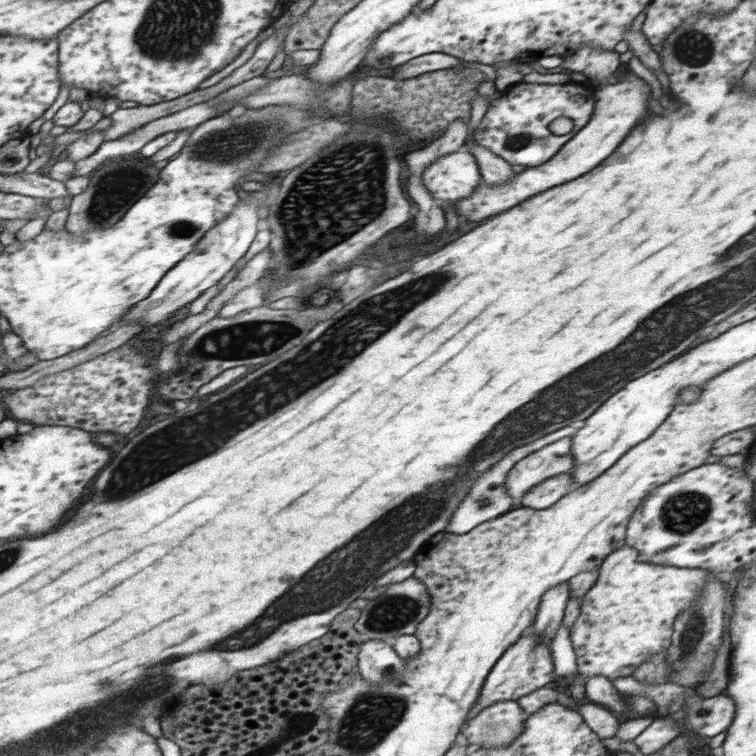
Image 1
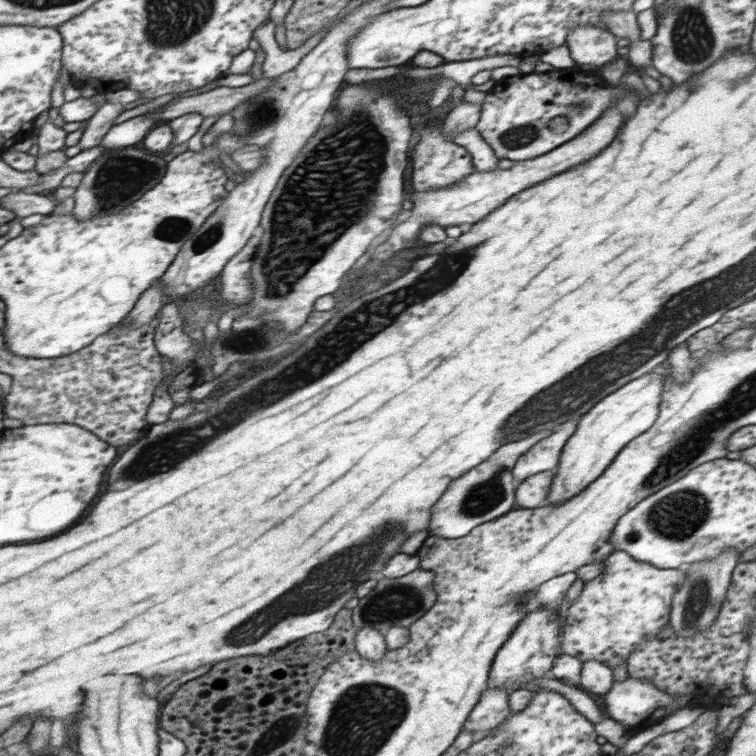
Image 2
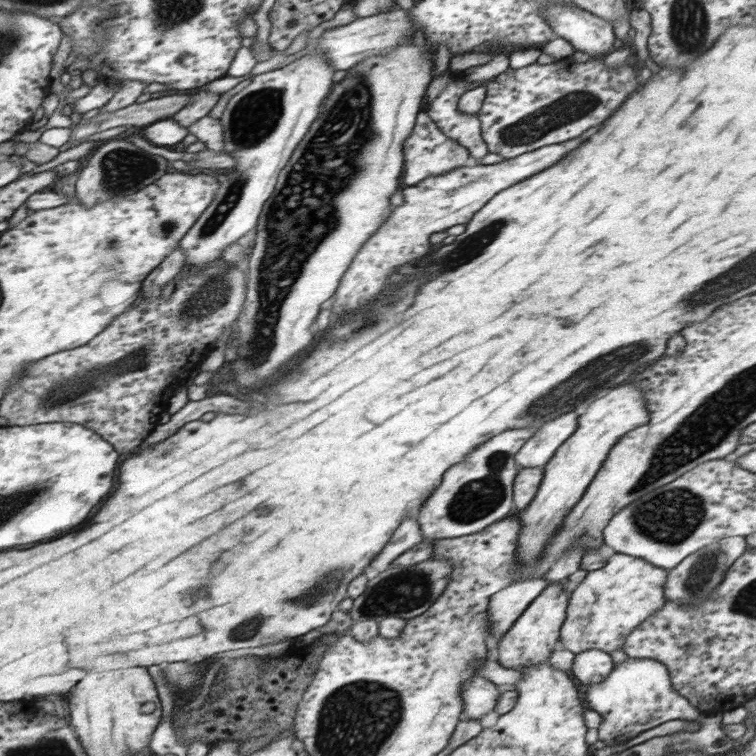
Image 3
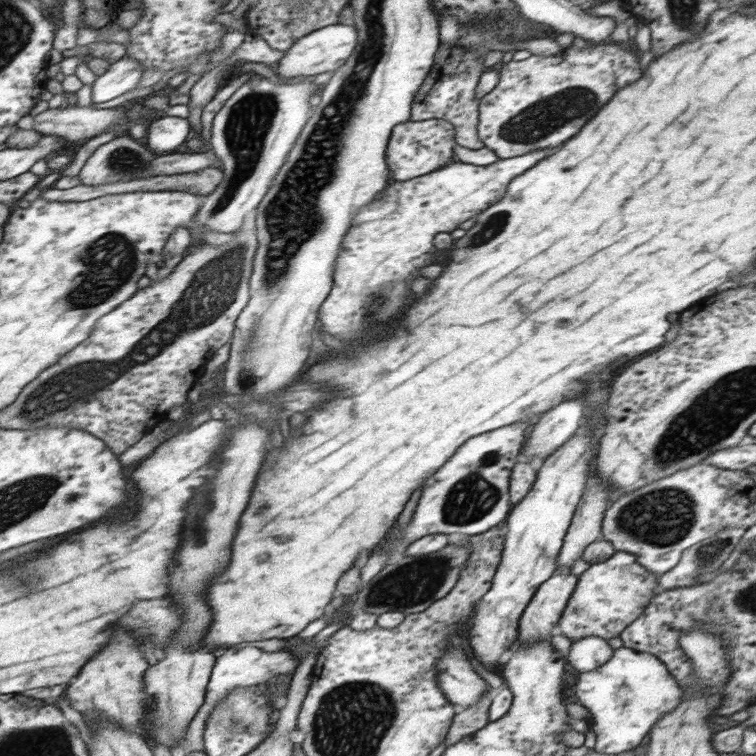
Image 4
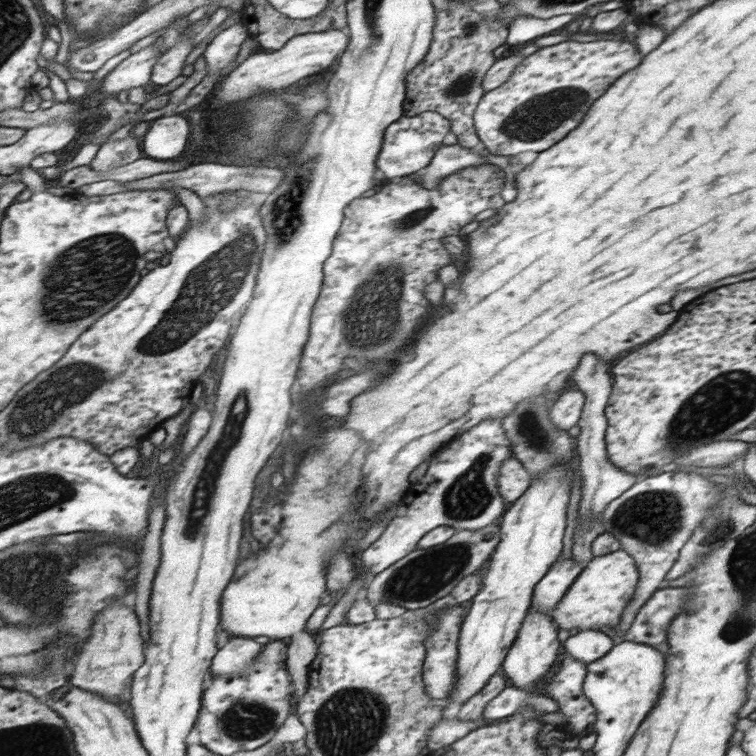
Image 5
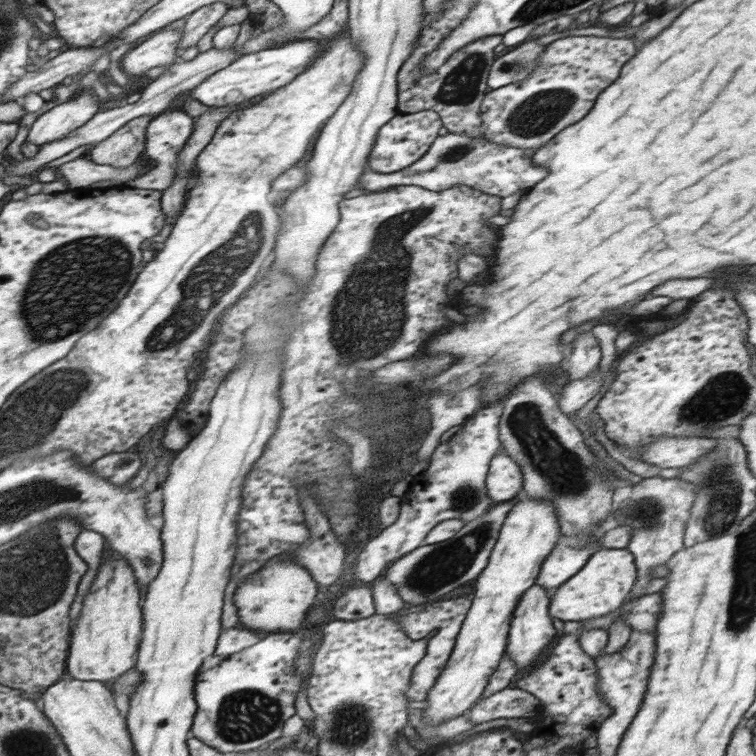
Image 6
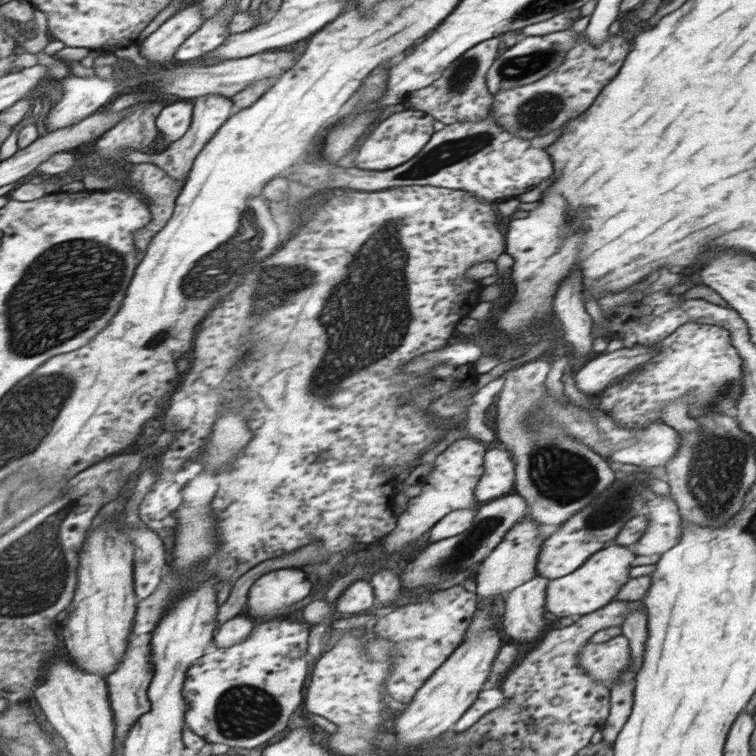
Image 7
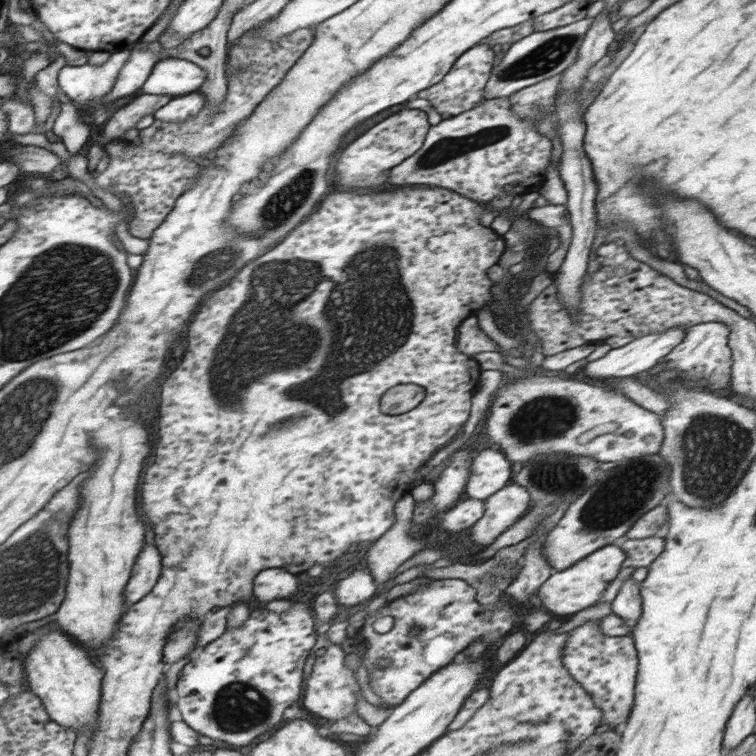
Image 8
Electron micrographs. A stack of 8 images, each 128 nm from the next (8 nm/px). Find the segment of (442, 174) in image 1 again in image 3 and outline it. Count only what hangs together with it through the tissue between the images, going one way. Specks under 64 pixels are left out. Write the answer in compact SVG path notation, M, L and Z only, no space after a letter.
M424 110L417 114L412 133L404 141L403 154L405 158L404 173L402 172L400 179L406 186L414 186L414 184L430 176L440 175L456 167L471 163L469 150L444 134Z

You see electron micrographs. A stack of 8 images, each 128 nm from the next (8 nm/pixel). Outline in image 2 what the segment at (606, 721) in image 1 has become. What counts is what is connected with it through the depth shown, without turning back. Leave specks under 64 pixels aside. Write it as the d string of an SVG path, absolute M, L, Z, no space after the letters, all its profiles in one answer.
M545 676L536 685L548 691L554 691L560 695L564 695L576 710L583 716L586 716L593 724L597 724L606 718L602 714L602 710L596 705L594 699L574 685L566 685L563 684L561 679L548 679Z

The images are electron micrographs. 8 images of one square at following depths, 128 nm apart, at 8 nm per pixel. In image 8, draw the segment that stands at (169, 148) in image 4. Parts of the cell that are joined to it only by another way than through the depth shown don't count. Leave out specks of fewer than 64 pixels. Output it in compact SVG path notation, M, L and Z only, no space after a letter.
M200 90L185 95L174 96L173 99L158 109L154 114L155 119L166 121L188 121L204 109L206 97Z

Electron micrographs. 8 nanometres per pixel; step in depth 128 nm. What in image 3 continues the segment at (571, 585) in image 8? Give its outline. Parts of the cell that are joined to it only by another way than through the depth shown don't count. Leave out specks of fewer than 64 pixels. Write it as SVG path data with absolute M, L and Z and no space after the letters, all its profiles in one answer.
M613 552L608 564L588 571L582 582L571 592L567 616L562 623L559 640L574 654L586 649L600 649L606 653L622 649L626 637L634 628L662 608L666 570L654 568L641 558Z

